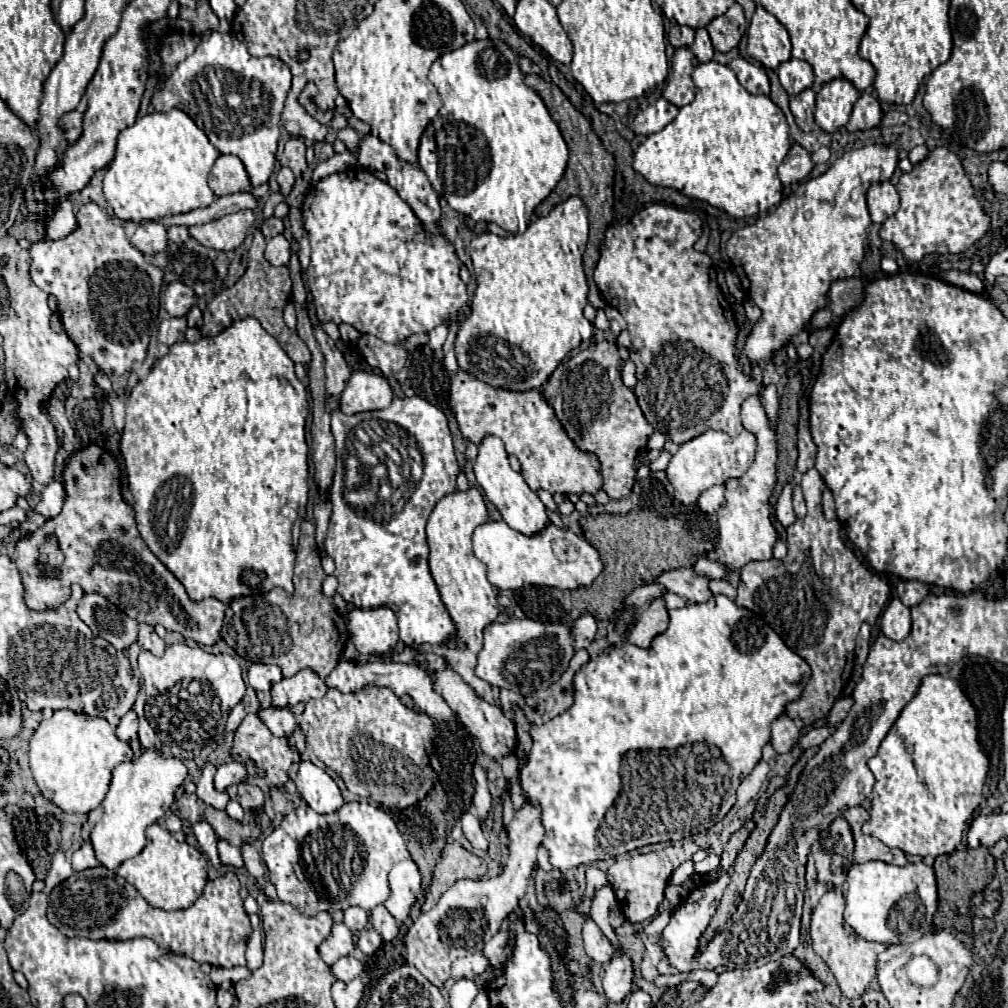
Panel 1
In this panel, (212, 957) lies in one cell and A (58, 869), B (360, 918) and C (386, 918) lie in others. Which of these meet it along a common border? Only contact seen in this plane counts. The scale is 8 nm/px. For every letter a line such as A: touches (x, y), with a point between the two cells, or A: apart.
A: touches (61, 881)
B: apart
C: apart

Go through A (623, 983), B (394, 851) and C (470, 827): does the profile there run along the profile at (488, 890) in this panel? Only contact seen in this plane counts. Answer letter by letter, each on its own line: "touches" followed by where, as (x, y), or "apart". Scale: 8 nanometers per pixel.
A: apart
B: apart
C: apart

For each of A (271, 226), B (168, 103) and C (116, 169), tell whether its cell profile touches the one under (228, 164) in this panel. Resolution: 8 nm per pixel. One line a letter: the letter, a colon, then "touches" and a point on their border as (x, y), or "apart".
A: apart
B: touches (243, 165)
C: touches (209, 174)

